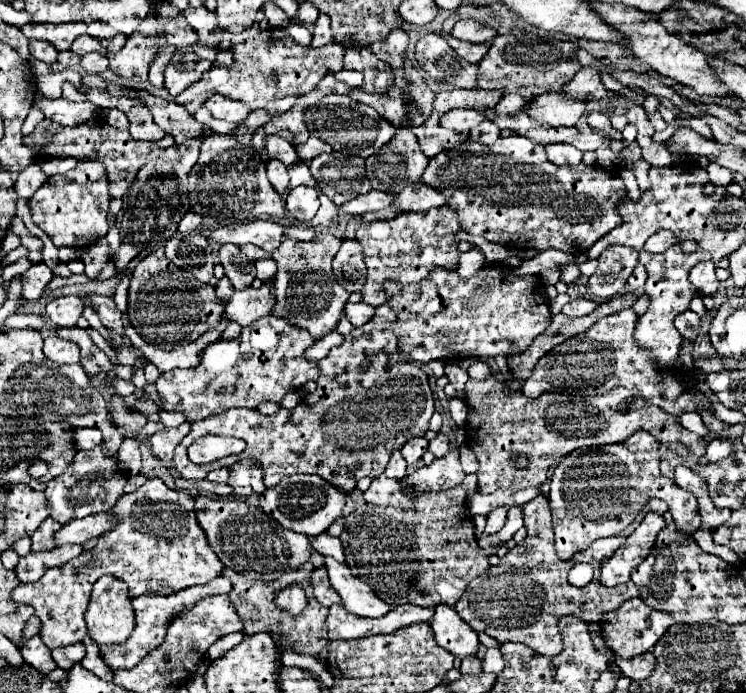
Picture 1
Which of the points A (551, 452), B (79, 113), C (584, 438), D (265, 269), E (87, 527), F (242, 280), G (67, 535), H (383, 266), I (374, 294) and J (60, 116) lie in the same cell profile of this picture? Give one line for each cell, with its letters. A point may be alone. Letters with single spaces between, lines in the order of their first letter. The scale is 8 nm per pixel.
A C
B J
D
E G
F
H I

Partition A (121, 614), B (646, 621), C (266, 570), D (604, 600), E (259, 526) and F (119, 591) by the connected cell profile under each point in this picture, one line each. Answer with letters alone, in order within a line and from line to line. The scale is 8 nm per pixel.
A F
B
C E
D

